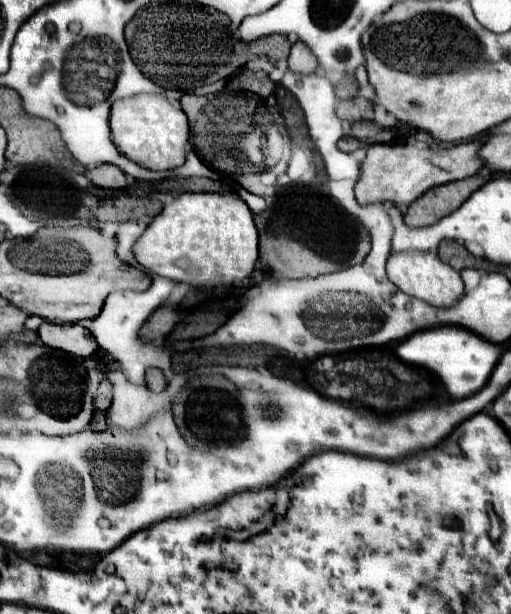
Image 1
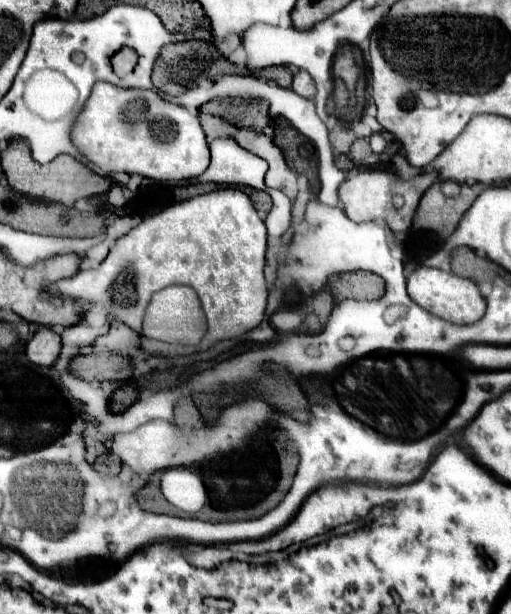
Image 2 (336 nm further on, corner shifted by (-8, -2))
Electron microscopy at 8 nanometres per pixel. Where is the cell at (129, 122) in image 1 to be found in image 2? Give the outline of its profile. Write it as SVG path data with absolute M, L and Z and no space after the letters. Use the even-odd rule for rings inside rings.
M96 82L84 110L78 116L76 128L72 130L72 138L76 140L80 152L92 164L100 166L104 174L118 170L128 174L140 174L152 180L186 180L200 176L210 164L210 152L198 116L190 114L184 106L162 100L156 92L122 90L108 82Z

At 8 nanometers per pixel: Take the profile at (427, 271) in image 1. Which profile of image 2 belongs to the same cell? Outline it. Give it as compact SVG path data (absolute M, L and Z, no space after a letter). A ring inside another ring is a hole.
M420 266L408 276L408 294L416 304L426 308L434 316L452 320L454 324L472 324L480 320L480 316L484 316L486 310L486 302L472 280L430 266Z

